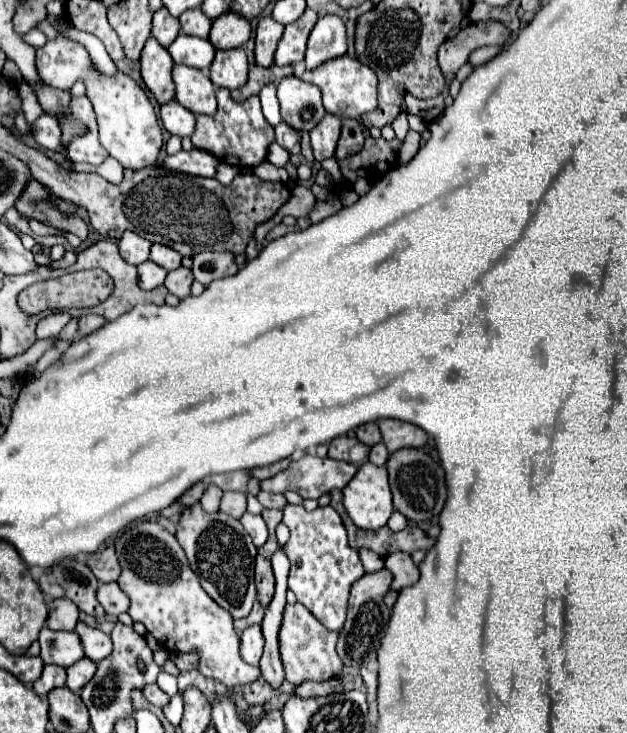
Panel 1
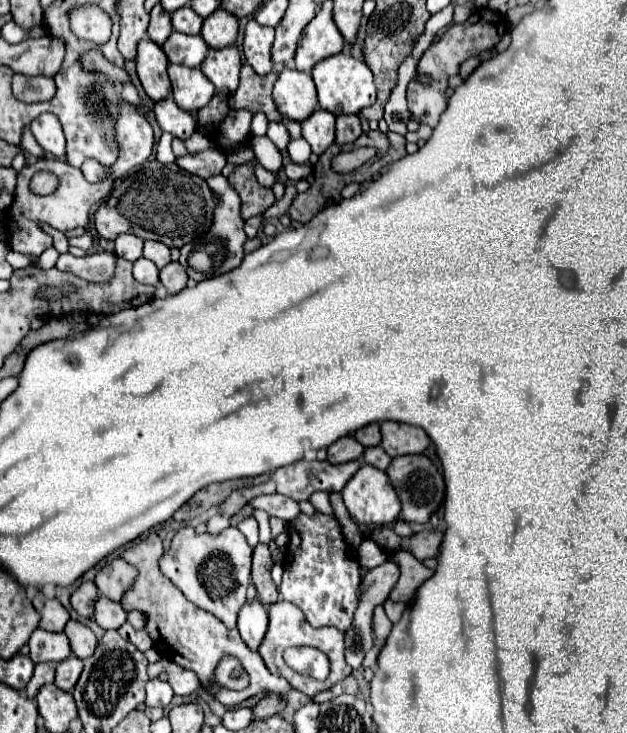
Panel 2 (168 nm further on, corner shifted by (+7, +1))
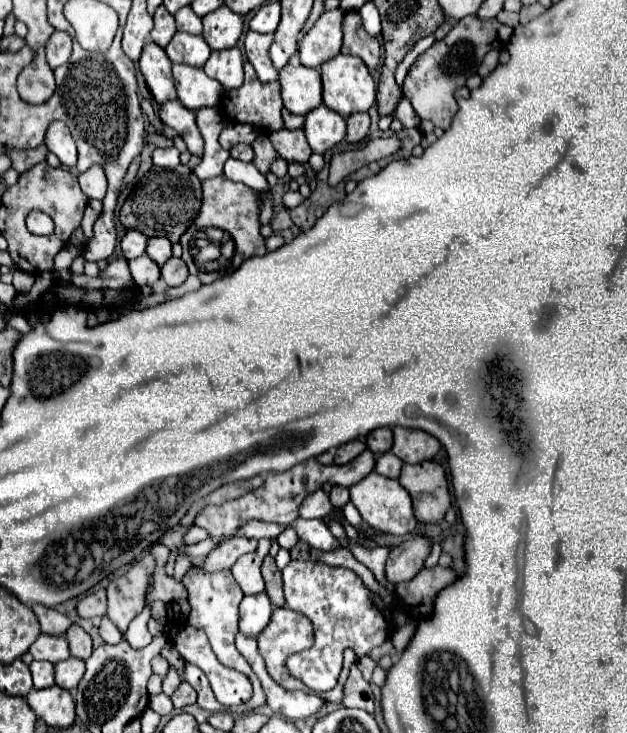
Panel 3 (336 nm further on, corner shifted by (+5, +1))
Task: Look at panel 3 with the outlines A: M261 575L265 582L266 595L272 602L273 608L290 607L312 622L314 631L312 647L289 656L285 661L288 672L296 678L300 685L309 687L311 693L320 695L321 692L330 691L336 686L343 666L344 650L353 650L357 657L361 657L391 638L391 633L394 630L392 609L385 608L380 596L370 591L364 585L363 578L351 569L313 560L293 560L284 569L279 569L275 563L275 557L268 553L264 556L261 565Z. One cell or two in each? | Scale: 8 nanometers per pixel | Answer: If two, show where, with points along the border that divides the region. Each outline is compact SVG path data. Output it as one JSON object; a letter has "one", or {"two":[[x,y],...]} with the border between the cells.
{"A":{"two":[[281,569],[282,587],[285,605]]}}

